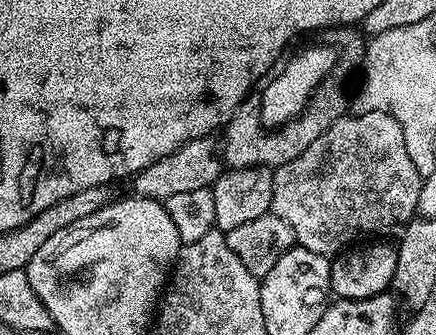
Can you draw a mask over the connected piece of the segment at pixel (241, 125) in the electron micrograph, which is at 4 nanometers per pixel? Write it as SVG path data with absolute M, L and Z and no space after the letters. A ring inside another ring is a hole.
M341 26L326 31L326 41L333 44L338 51L338 58L332 72L320 85L312 92L306 108L289 123L279 129L267 129L259 119L259 107L254 101L245 100L238 108L235 114L227 121L225 135L227 134L227 143L222 143L221 158L228 167L240 170L250 166L284 166L289 164L289 160L297 160L325 128L329 128L338 118L344 117L349 110L349 94L347 98L347 77L351 73L358 71L363 65L363 56L365 53L365 38L358 29L350 26Z

